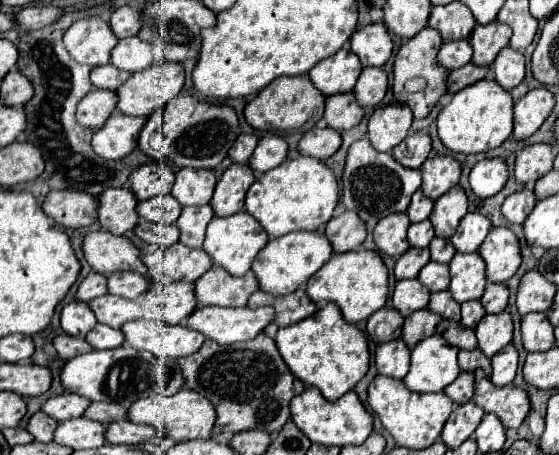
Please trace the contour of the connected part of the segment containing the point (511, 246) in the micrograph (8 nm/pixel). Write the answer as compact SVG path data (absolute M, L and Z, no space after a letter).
M493 228L479 248L479 256L487 264L489 282L507 282L521 264L519 242L509 228Z

